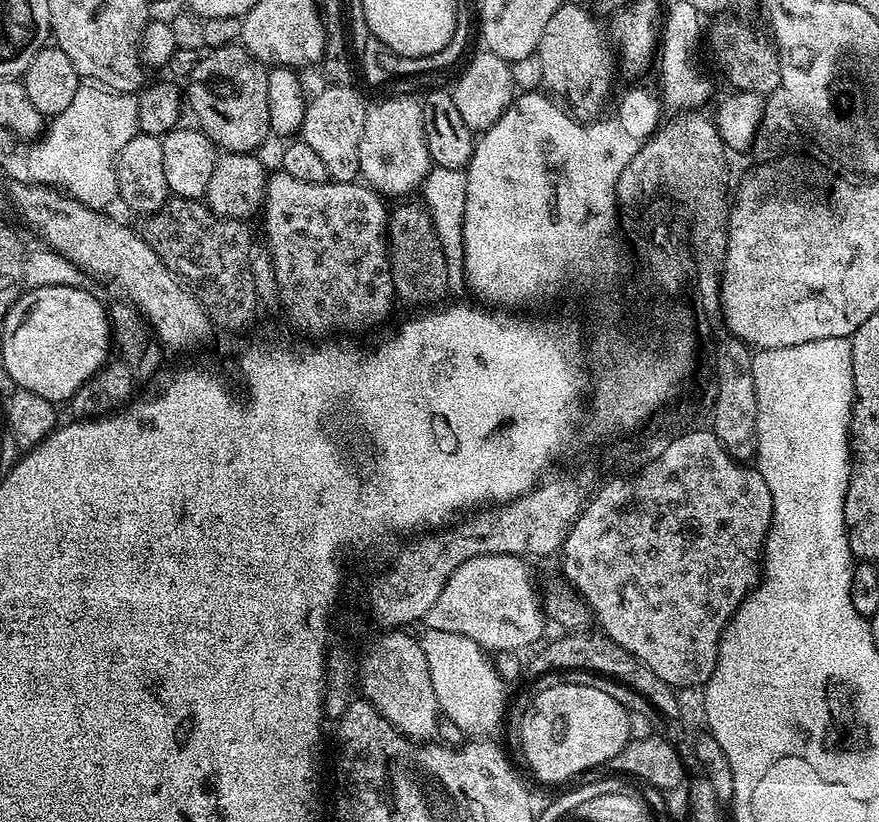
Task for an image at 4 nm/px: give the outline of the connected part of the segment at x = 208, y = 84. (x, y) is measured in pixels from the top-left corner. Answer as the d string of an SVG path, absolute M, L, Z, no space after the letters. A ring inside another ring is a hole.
M239 43L222 45L205 51L199 57L194 70L186 81L186 104L192 107L196 115L195 123L201 132L209 136L217 149L224 152L251 152L270 136L270 106L266 106L266 78L267 71L257 61L249 56L247 50Z

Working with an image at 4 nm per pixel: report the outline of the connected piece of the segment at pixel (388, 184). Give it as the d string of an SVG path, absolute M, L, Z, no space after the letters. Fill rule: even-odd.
M392 96L389 100L380 100L377 104L374 102L368 104L368 109L366 110L366 126L362 130L362 142L359 146L359 158L360 158L360 176L366 181L369 188L372 188L376 192L380 193L381 197L389 198L388 196L400 196L398 198L408 198L411 197L412 191L416 192L417 189L423 185L424 180L427 178L429 169L432 168L433 163L428 153L428 147L426 146L426 134L424 133L424 109L422 107L421 101L411 100L408 96Z

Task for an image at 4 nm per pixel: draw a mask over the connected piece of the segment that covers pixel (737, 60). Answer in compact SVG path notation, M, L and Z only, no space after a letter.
M719 17L707 31L708 44L712 46L714 52L713 59L722 65L725 81L729 81L730 86L737 91L754 92L763 96L769 95L768 92L777 91L780 88L781 72L780 60L777 58L775 43L772 38L764 31L756 30L748 23L738 18Z

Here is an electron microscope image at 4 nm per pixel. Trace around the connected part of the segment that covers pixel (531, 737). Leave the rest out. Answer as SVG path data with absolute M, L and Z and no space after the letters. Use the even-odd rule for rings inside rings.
M552 684L550 690L538 694L532 700L524 715L518 721L520 727L520 748L524 751L524 760L532 767L532 772L544 784L560 784L579 772L588 772L599 764L607 765L627 746L630 714L618 706L615 698L593 690L591 686L570 686L569 684Z

